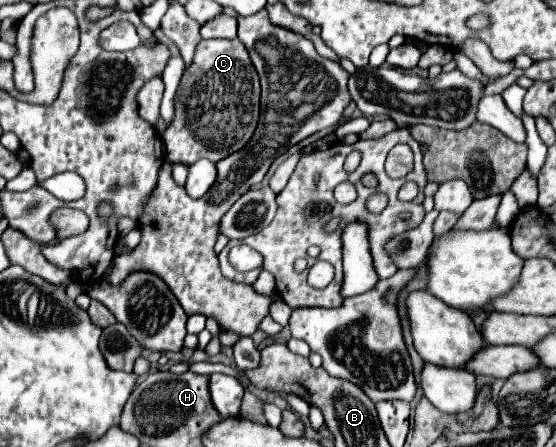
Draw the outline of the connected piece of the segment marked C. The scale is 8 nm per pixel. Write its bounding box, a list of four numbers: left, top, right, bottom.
[163,39,259,165]

